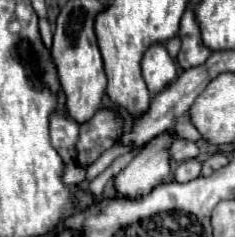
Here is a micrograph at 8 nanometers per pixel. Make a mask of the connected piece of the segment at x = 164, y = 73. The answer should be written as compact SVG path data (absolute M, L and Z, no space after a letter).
M151 45L141 61L143 77L151 93L161 93L171 81L177 79L177 65L163 45Z

